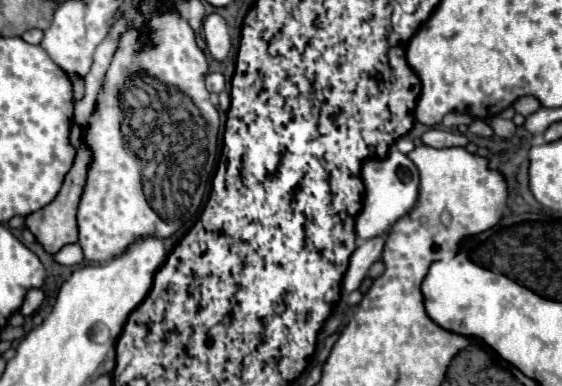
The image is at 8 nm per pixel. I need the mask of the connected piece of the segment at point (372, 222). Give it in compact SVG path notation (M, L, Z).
M394 146L390 148L388 156L382 160L366 160L362 166L362 180L364 180L364 208L356 218L356 234L362 240L380 236L392 228L392 224L404 216L418 198L418 170L412 160L398 152Z

